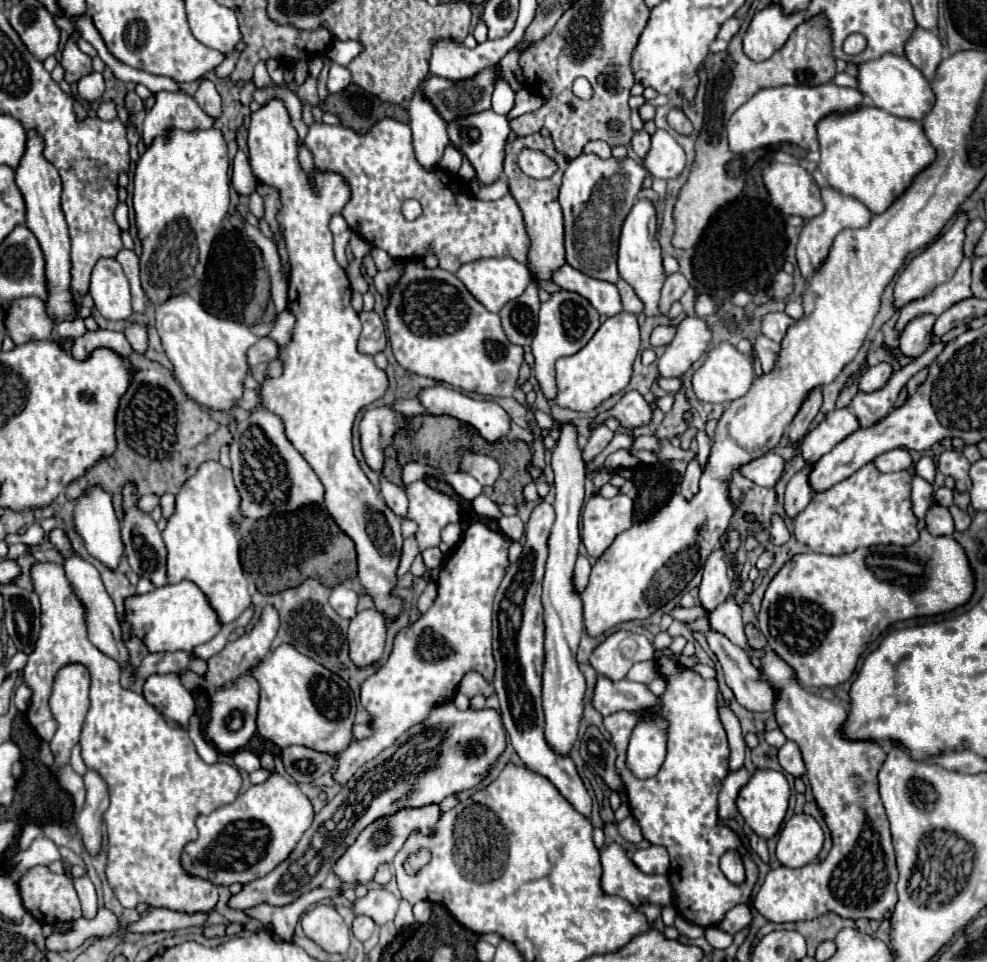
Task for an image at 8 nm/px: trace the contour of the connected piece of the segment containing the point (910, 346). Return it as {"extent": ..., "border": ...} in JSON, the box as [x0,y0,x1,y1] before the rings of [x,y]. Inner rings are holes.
{"extent":[899,315,935,357],"border":[[[919,315],[911,319],[901,331],[901,345],[899,345],[901,353],[919,357],[933,341],[933,333],[931,333],[933,323],[935,323],[935,315]]]}

